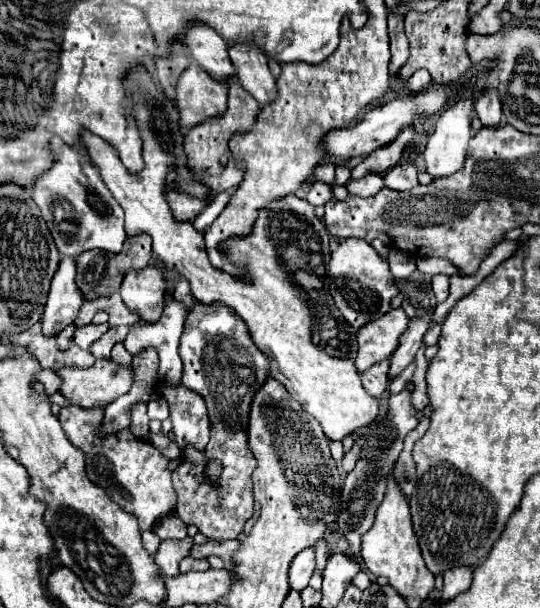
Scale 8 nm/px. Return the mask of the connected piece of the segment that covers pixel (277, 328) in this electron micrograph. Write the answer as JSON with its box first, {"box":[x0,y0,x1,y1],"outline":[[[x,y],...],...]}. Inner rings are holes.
{"box":[81,94,379,440],"outline":[[[165,94],[163,110],[161,106],[157,110],[151,108],[149,134],[141,134],[141,140],[145,168],[131,174],[109,142],[89,130],[81,132],[81,142],[89,158],[125,210],[125,232],[129,236],[141,232],[149,234],[153,238],[153,252],[169,270],[189,280],[191,292],[199,302],[221,302],[243,318],[253,344],[269,360],[269,376],[287,388],[291,398],[323,426],[323,432],[331,440],[343,440],[347,434],[373,424],[379,414],[379,404],[365,392],[359,372],[353,366],[357,354],[355,330],[341,316],[329,288],[323,286],[331,248],[325,222],[315,216],[315,206],[289,194],[277,200],[277,210],[261,208],[251,232],[241,238],[229,238],[223,248],[223,256],[241,272],[239,278],[233,278],[229,272],[211,266],[205,234],[199,232],[191,220],[179,222],[167,202],[165,182],[171,170],[177,176],[173,186],[187,196],[203,200],[205,206],[211,202],[211,192],[209,186],[195,180],[195,172],[187,164],[179,112]]]}

